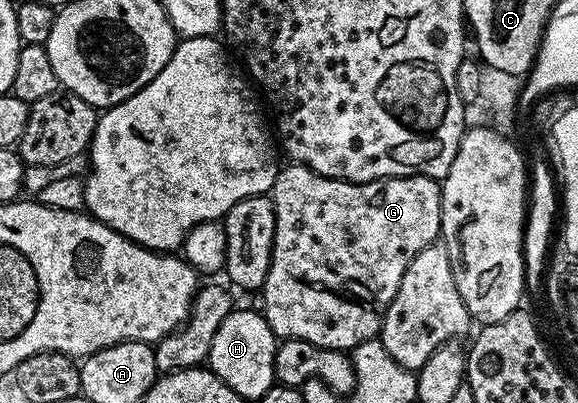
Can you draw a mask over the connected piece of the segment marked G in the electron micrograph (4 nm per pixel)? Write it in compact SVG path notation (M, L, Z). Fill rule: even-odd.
M289 163L278 172L271 190L275 207L275 239L271 267L267 271L267 279L263 296L265 306L263 312L271 331L279 339L297 338L307 343L317 344L320 348L352 351L356 345L364 341L374 340L380 334L381 324L385 318L391 299L395 299L395 291L399 291L399 283L403 283L403 275L407 267L411 267L411 259L423 251L423 247L434 244L441 235L441 186L431 177L385 177L382 181L343 181L339 177L324 177L311 171L305 165Z

